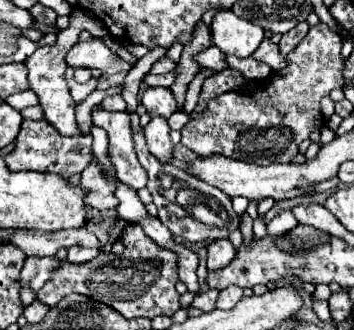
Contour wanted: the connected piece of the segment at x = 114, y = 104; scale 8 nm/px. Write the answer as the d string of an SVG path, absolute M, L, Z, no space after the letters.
M110 95L110 97L106 97L106 99L100 103L100 107L102 107L104 111L126 111L126 103L124 103L122 95Z

